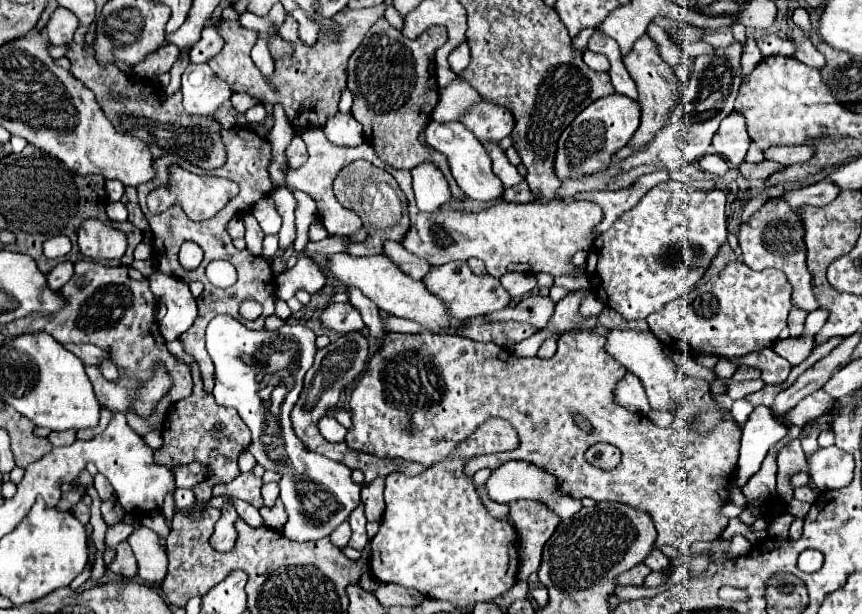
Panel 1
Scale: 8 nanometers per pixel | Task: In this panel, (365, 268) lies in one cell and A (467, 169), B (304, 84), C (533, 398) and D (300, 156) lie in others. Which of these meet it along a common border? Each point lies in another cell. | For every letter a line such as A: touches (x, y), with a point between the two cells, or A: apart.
A: apart
B: apart
C: touches (436, 333)
D: apart

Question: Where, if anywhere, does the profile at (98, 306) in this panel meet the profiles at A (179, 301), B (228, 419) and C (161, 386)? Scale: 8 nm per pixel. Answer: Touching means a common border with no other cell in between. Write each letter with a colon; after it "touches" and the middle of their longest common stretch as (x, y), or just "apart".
A: touches (152, 292)
B: touches (179, 400)
C: touches (161, 398)

